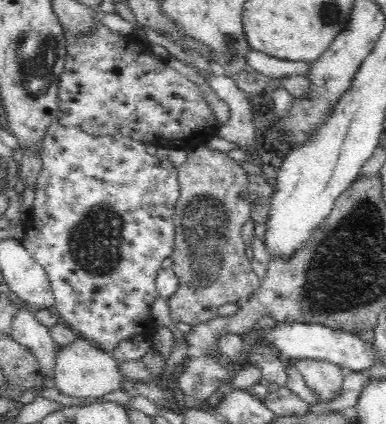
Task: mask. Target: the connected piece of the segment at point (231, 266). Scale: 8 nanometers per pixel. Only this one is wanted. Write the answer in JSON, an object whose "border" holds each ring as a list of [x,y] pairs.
{"border":[[[197,147],[187,151],[187,163],[177,169],[179,179],[179,201],[175,205],[175,249],[171,253],[173,259],[173,271],[179,277],[177,291],[167,299],[167,305],[171,309],[173,323],[185,323],[185,325],[201,325],[209,323],[219,315],[219,307],[229,303],[247,303],[253,293],[259,289],[261,281],[251,269],[251,261],[247,257],[247,247],[243,241],[243,227],[251,219],[251,201],[249,201],[249,175],[245,173],[245,167],[233,161],[227,153]]]}

